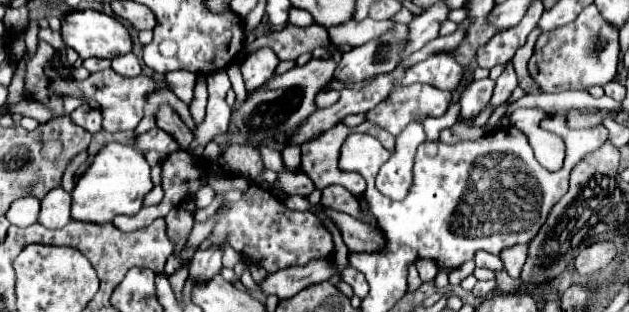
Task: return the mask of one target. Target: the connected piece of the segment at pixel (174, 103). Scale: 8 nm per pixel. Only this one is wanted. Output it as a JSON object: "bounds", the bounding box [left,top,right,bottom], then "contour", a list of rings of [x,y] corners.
{"bounds":[145,88,192,128],"contour":[[[158,88],[158,92],[150,92],[146,98],[145,119],[152,118],[153,112],[156,112],[162,105],[172,106],[180,114],[180,118],[192,128],[192,116],[186,112],[186,104],[182,100],[178,100],[168,88],[166,90],[164,88]]]}

